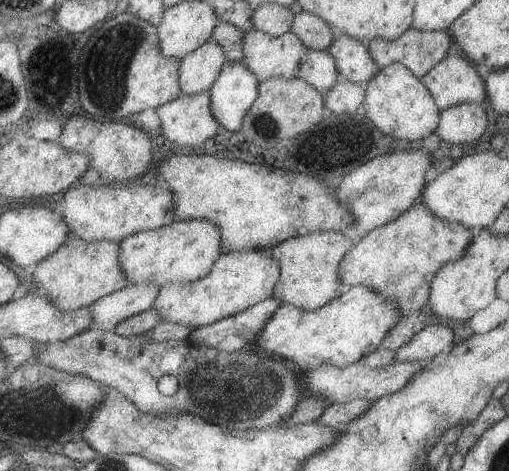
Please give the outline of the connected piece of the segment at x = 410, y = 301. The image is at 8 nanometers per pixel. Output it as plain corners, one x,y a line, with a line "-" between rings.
417,201
392,222
369,230
366,236
344,253
336,272
346,289
354,285
366,286
396,306
398,314
405,318
426,309
434,273
446,262
458,260
466,252
474,235
475,232
463,224
450,224
434,218

